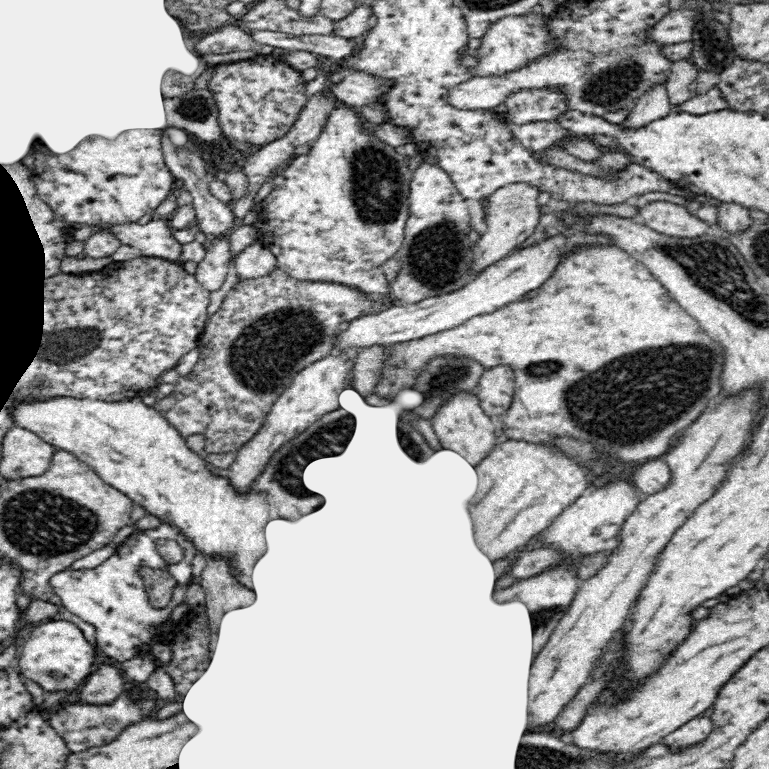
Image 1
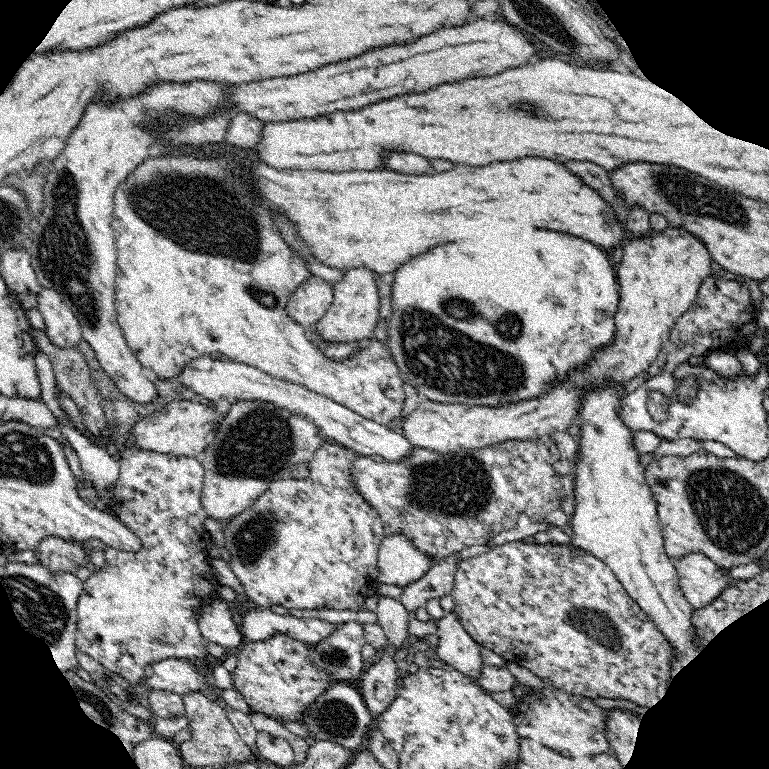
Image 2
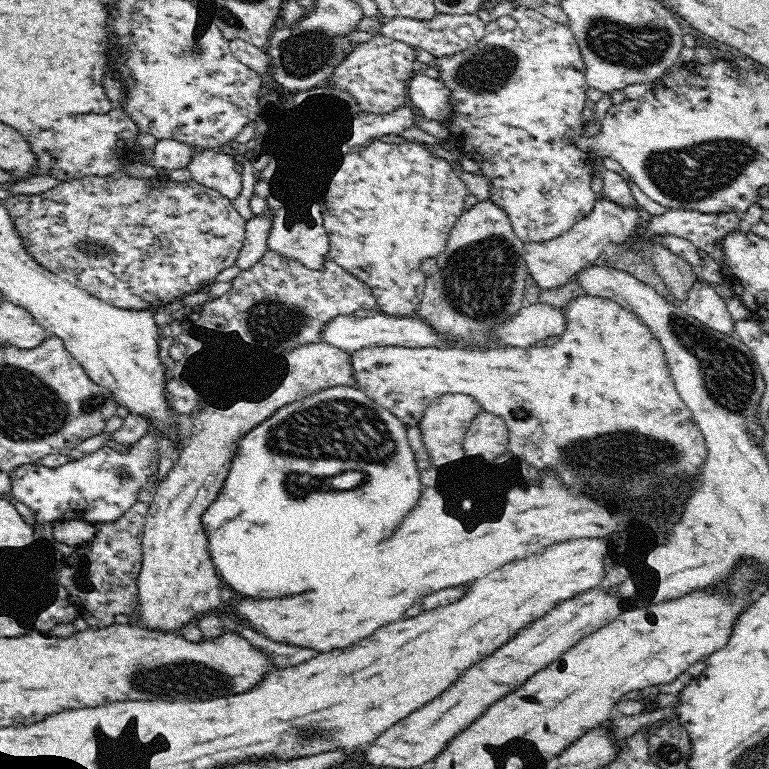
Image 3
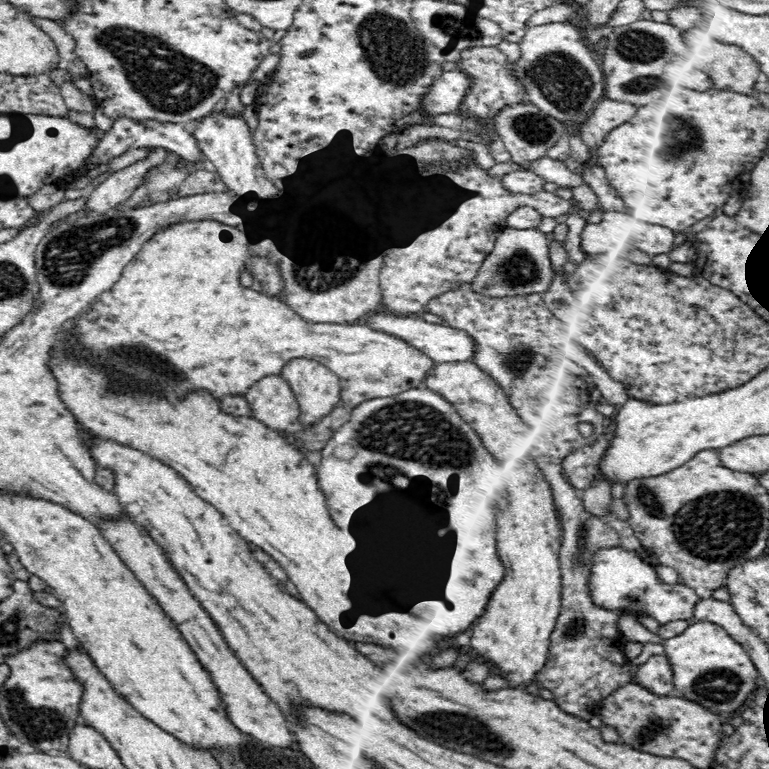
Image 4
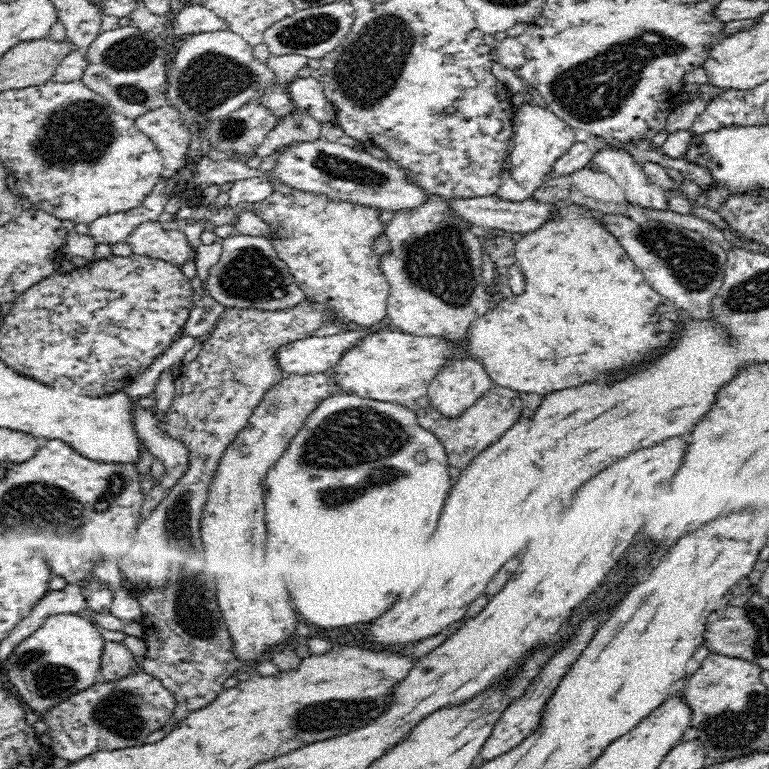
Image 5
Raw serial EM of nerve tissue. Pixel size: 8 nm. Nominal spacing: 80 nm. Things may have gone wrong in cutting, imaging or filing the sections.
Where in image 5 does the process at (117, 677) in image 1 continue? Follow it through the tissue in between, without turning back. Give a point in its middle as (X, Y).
(118, 661)

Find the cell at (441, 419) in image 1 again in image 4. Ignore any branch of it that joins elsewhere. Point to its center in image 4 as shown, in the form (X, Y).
(315, 389)

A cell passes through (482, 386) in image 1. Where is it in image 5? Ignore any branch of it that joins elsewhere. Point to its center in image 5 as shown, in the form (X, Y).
(498, 409)

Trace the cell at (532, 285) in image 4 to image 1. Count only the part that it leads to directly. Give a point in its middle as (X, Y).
(255, 262)

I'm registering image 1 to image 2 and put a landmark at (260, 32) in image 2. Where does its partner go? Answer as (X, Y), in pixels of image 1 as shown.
(713, 563)

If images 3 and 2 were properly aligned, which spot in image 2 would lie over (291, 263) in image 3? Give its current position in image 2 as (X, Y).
(422, 533)

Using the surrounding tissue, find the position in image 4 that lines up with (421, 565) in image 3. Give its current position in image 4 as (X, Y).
(294, 537)

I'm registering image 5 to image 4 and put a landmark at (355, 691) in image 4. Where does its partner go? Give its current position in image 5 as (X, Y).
(423, 698)

